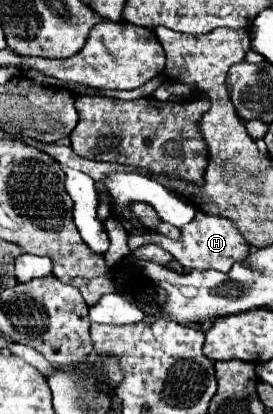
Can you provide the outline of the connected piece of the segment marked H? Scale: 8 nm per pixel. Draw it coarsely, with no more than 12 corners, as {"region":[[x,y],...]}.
{"region":[[198,210],[180,240],[130,234],[162,246],[186,270],[228,272],[252,246],[238,226]]}

